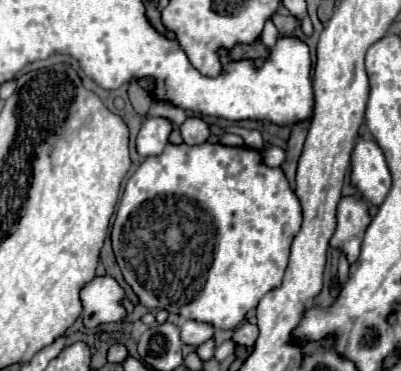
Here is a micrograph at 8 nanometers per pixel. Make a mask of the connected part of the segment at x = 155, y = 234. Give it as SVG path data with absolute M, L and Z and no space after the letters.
M169 143L161 155L147 157L141 163L141 167L127 181L127 187L125 187L123 197L121 197L117 217L115 217L115 223L113 223L111 241L113 241L117 265L123 273L123 277L125 277L125 281L129 283L129 287L139 297L141 305L145 305L149 309L165 309L165 311L181 315L185 319L209 323L209 325L213 325L213 329L235 329L245 319L247 311L255 309L257 303L261 301L261 297L269 289L279 287L283 273L285 273L285 267L287 267L291 241L293 241L295 233L299 231L301 221L303 221L301 203L299 203L297 195L291 191L283 171L267 167L263 163L259 151L249 149L249 147L225 147L225 145L219 145L219 143L201 143L201 145L195 145L195 147L189 147L185 143L183 145L171 145Z

